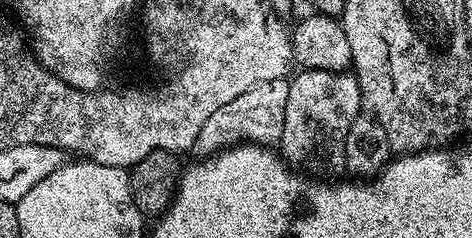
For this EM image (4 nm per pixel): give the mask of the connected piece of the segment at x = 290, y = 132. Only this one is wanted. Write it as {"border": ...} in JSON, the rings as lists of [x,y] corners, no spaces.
{"border":[[[308,68],[296,73],[289,80],[289,98],[285,98],[285,126],[277,145],[278,151],[292,169],[302,170],[315,178],[338,177],[335,175],[345,169],[345,134],[349,134],[349,126],[363,108],[359,80],[350,71],[326,72]]]}

